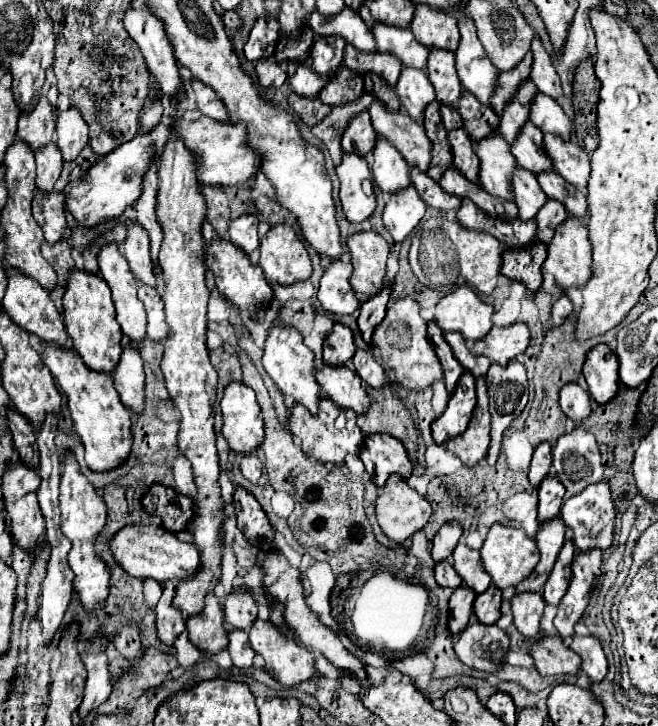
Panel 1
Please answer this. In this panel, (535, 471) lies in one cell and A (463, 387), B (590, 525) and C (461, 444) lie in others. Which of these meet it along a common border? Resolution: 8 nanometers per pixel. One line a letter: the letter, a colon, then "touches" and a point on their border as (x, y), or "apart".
A: apart
B: apart
C: apart

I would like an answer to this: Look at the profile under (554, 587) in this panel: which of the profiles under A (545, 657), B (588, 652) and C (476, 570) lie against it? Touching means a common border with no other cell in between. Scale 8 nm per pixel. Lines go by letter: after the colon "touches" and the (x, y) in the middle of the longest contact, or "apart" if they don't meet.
A: apart
B: apart
C: apart

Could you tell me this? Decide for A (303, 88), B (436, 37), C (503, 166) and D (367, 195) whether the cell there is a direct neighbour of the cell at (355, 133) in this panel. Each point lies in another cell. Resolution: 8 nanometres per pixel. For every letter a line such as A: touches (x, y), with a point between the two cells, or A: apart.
A: apart
B: apart
C: apart
D: touches (354, 152)

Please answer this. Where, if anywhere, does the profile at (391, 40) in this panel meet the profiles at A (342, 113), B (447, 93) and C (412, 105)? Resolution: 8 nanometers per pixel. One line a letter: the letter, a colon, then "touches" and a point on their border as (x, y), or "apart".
A: apart
B: touches (427, 57)
C: touches (415, 67)

